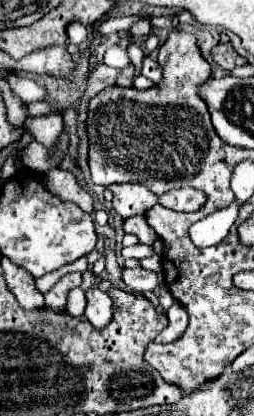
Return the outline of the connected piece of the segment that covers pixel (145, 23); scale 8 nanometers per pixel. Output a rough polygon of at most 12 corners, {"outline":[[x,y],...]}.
{"outline":[[143,16],[131,26],[133,36],[151,32],[151,16]]}

